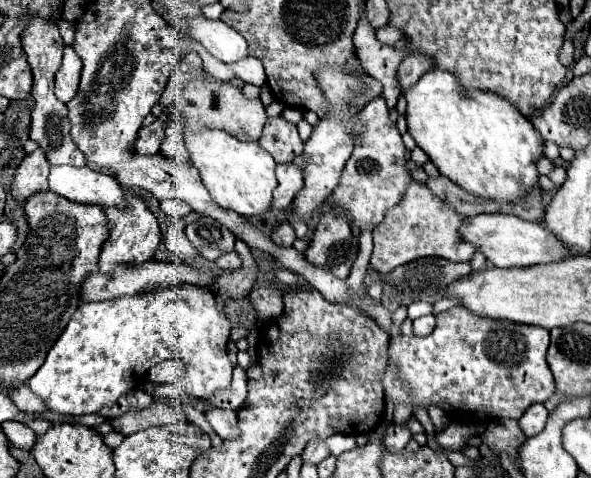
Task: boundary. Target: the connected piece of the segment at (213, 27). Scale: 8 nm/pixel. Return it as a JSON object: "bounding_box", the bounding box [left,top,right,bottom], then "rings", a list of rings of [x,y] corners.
{"bounding_box":[192,16,250,64],"rings":[[[204,16],[196,18],[192,22],[192,34],[220,62],[232,64],[250,56],[248,42],[242,38],[242,34],[226,26],[222,20],[208,20]]]}

